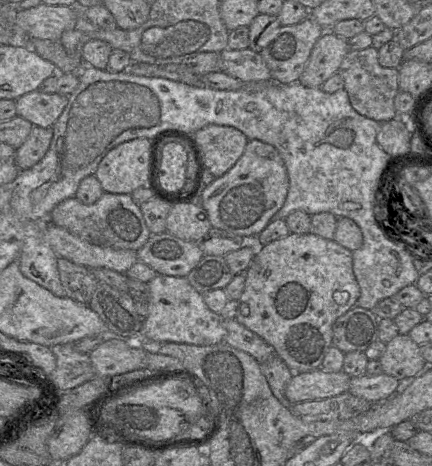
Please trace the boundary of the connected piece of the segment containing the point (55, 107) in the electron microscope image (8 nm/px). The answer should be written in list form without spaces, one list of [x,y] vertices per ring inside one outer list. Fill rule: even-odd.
[[[38,90],[26,93],[16,100],[17,115],[33,126],[52,127],[68,103],[68,96],[43,93]]]

